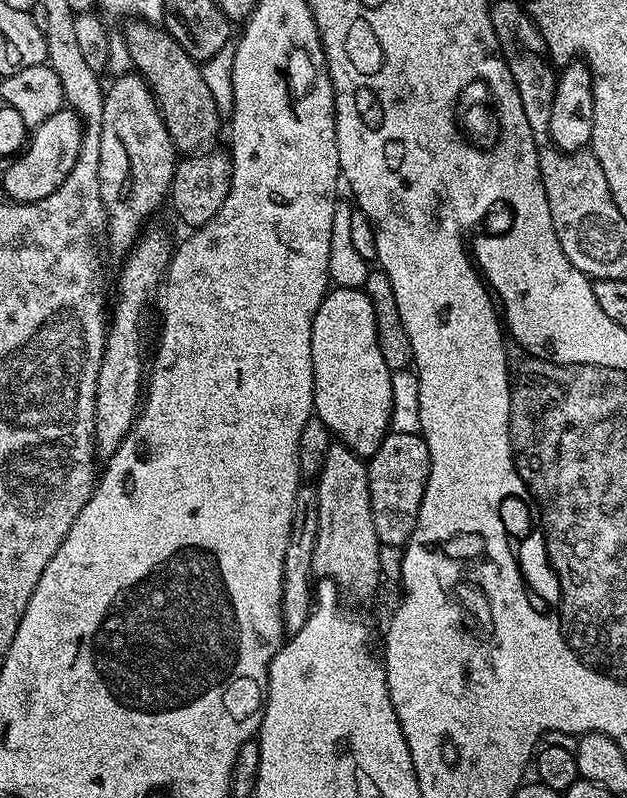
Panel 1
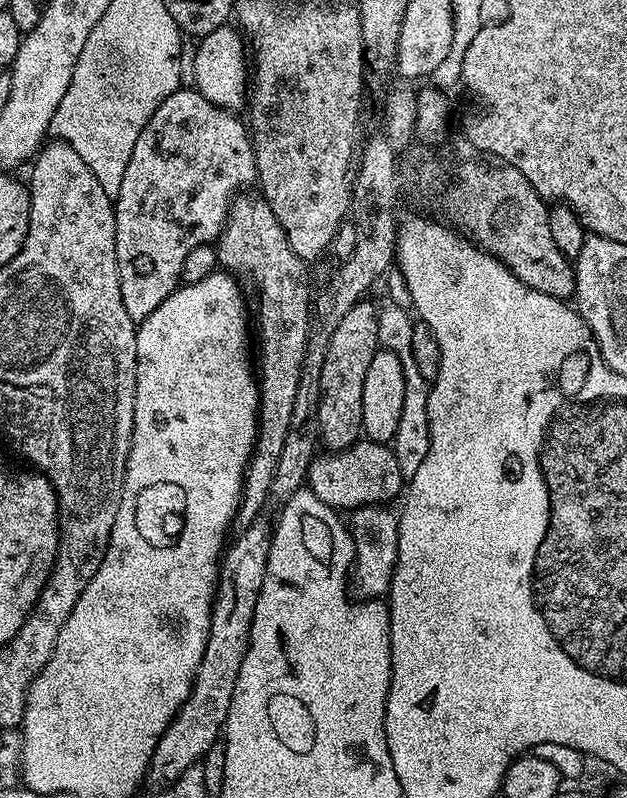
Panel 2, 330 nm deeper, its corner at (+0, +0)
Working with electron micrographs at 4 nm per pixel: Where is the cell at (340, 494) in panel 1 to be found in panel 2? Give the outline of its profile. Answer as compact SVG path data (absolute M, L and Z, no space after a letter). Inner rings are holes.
M361 302L356 304L338 322L334 334L330 334L330 346L326 346L324 360L318 366L320 372L320 389L318 395L320 404L317 405L317 422L320 424L319 439L323 447L328 450L343 450L352 447L362 436L362 385L366 379L366 370L370 367L370 358L378 351L380 339L378 338L378 318L376 317L378 308L374 303L367 304Z

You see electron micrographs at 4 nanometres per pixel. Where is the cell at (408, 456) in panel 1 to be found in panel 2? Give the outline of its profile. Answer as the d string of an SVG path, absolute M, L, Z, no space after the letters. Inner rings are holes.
M361 438L350 448L333 451L321 456L316 454L309 462L306 486L328 508L337 510L355 510L368 504L387 505L401 495L406 477L398 466L398 458L387 444L379 444L367 438Z

